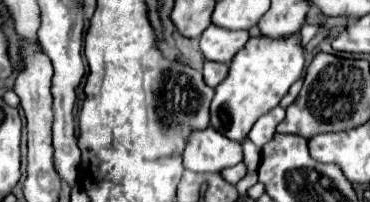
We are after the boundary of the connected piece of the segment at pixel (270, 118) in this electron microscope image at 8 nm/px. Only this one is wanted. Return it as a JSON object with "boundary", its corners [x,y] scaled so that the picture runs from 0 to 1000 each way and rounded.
{"boundary":[[[743,525],[732,554],[722,554],[716,574],[705,574],[689,624],[673,653],[673,693],[695,723],[711,733],[711,713],[722,713],[738,673],[743,673],[743,634],[749,614],[770,584],[770,545],[759,525]]]}

